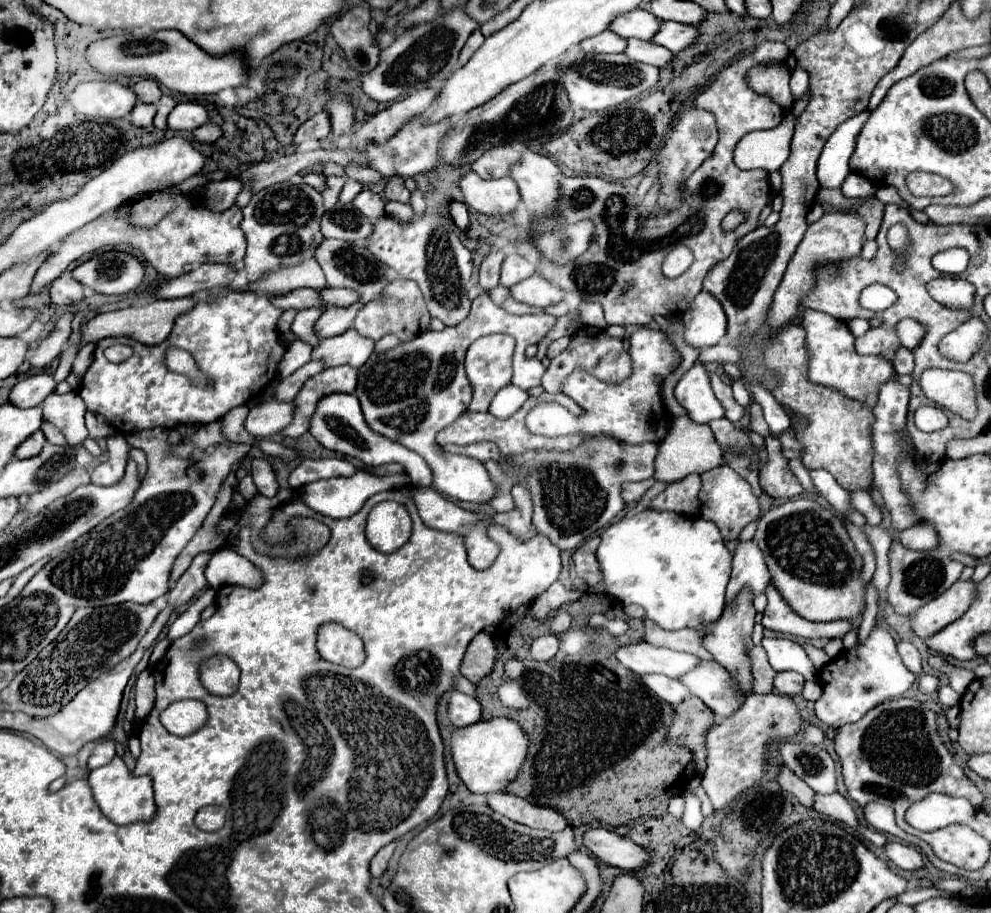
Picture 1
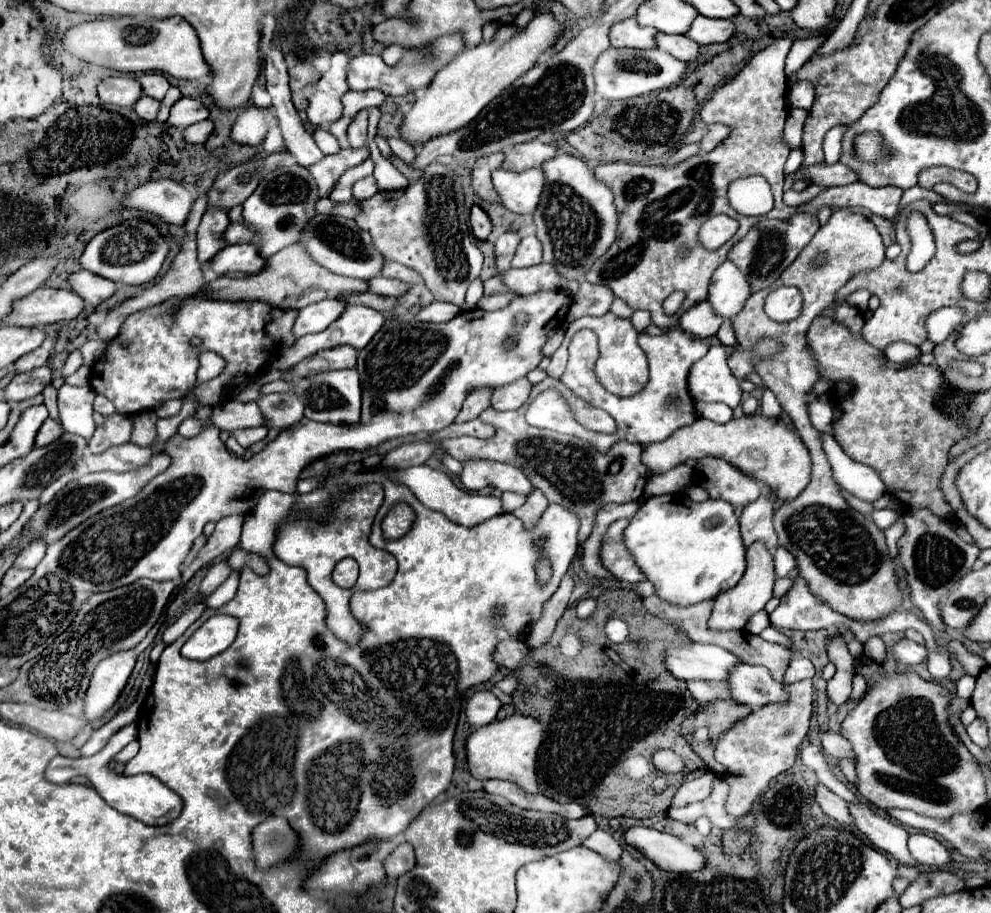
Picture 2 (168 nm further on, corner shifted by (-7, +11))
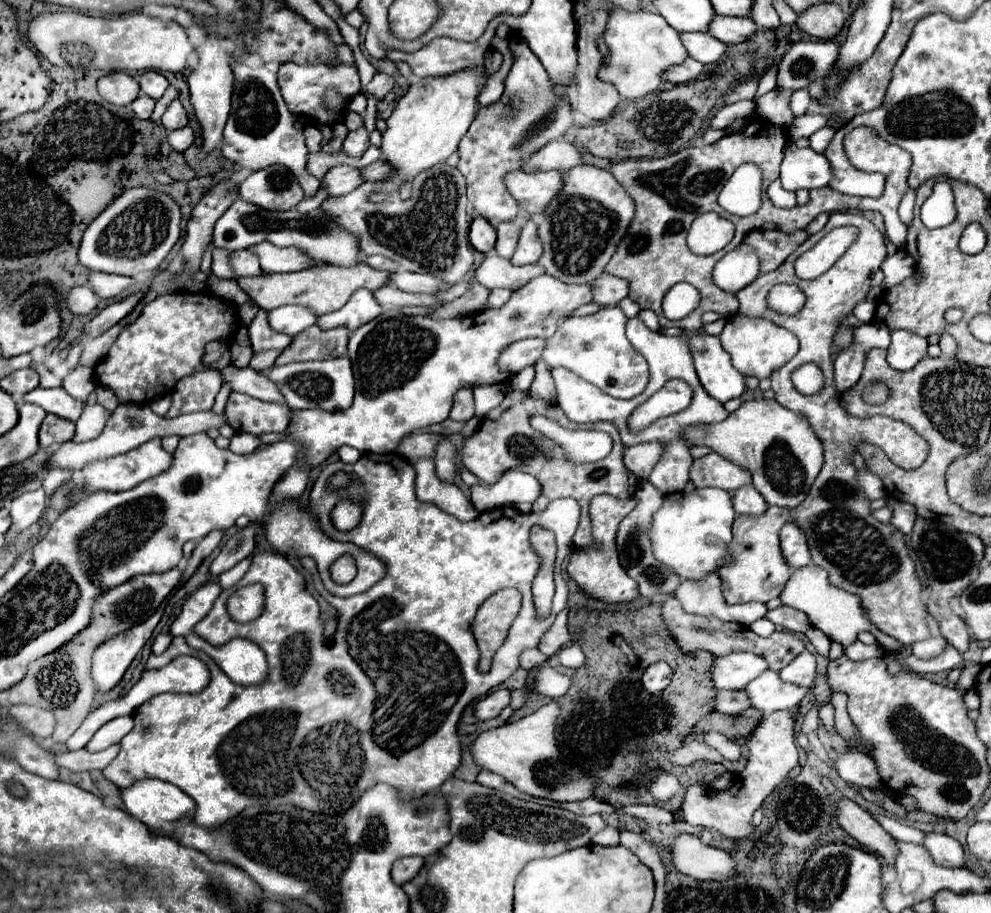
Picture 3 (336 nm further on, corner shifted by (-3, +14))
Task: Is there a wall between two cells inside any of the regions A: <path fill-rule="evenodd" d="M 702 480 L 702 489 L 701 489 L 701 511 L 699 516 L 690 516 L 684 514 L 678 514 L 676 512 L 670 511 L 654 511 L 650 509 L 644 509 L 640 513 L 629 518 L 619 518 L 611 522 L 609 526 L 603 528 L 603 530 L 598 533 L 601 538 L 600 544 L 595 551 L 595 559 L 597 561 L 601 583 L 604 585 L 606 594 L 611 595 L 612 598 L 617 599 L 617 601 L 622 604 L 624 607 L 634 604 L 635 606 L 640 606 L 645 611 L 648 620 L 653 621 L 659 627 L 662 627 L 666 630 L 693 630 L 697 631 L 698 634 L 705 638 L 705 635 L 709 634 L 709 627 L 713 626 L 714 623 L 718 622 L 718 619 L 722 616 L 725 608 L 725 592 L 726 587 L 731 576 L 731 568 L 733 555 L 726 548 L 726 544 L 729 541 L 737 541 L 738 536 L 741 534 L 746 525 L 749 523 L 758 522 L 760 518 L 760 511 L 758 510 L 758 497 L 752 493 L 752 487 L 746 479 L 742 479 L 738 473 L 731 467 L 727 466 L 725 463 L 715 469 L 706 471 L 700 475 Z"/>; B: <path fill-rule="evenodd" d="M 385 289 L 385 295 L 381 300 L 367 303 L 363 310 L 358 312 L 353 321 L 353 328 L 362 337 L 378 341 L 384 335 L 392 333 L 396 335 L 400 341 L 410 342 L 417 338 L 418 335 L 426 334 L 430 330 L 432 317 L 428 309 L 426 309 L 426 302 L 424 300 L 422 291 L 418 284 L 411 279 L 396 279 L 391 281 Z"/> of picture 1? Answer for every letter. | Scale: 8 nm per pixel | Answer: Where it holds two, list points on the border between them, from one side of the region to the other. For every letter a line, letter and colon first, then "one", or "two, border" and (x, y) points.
A: two, border (699, 516), (711, 520), (715, 524), (725, 544)
B: one

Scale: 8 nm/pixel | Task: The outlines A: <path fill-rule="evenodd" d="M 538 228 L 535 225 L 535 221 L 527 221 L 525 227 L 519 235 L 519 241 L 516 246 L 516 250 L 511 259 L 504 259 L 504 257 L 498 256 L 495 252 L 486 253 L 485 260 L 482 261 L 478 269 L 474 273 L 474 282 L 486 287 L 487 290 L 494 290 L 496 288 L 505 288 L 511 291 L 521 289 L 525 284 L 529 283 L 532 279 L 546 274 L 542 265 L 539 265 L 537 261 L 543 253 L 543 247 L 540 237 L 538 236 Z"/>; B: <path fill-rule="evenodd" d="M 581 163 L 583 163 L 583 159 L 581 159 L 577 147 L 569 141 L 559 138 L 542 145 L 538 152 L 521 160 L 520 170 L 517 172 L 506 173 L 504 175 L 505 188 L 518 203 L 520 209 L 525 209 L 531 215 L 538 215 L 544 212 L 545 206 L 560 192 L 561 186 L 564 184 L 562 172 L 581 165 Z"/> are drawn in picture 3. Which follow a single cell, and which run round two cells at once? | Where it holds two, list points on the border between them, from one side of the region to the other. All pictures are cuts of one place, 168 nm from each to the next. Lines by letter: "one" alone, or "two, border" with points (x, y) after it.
A: two, border (509, 260), (518, 265), (536, 263)
B: two, border (520, 170), (522, 169), (526, 172), (549, 169), (562, 171)

